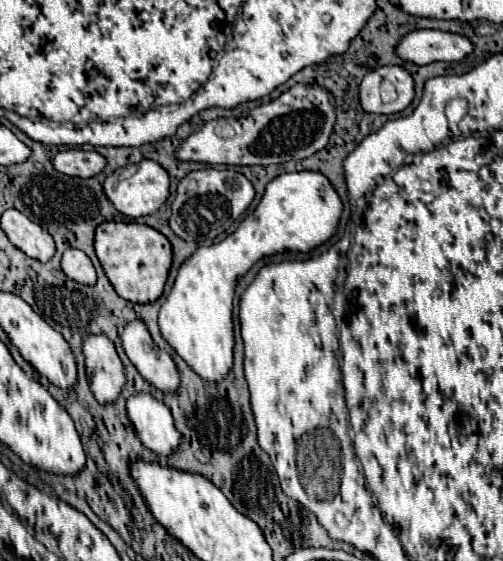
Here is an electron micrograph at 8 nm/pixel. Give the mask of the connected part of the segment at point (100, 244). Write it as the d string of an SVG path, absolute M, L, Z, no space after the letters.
M103 222L95 230L95 252L101 260L115 292L129 302L155 302L163 294L163 286L171 268L171 244L155 228L147 224Z

